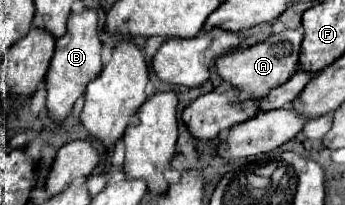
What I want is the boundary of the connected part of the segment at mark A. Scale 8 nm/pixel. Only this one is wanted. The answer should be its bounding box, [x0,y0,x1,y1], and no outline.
[215,28,303,98]

